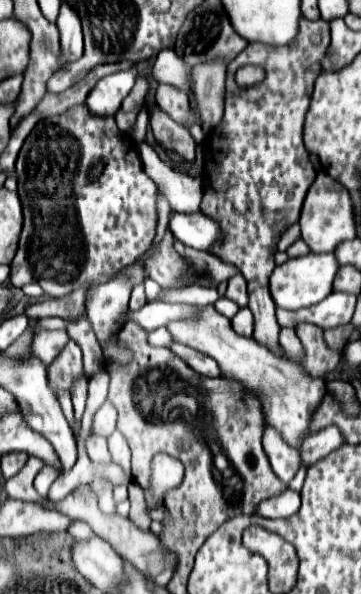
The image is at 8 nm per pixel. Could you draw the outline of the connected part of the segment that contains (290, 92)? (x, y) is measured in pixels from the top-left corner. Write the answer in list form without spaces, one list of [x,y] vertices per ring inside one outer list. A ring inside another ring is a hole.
[[[300,18],[296,38],[286,46],[268,46],[262,42],[250,42],[244,52],[240,52],[230,64],[226,72],[226,92],[224,92],[224,116],[222,122],[212,128],[210,144],[204,146],[204,174],[210,182],[210,190],[204,190],[204,198],[200,204],[200,212],[218,222],[222,240],[216,242],[208,252],[216,258],[234,264],[246,278],[248,294],[250,294],[250,310],[254,314],[254,340],[268,350],[278,346],[280,326],[276,322],[276,306],[268,292],[268,278],[274,270],[274,254],[282,232],[296,224],[300,218],[300,208],[310,184],[316,178],[316,170],[308,160],[308,150],[302,142],[304,116],[310,106],[310,90],[308,84],[314,84],[318,74],[322,72],[320,60],[324,58],[330,46],[330,26],[326,20],[308,20]],[[256,64],[266,70],[266,78],[252,88],[238,88],[234,82],[234,74],[240,66]]]

